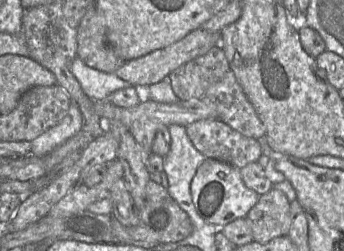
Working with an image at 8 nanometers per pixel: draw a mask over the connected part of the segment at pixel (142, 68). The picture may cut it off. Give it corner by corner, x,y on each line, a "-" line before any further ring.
200,27
191,31
181,40
167,47
155,50
139,58
126,61
114,73
121,79
129,82
132,86
138,86
138,85
150,86
162,80
168,79
168,76
173,71
175,71
185,63
199,56
204,55
214,46
220,45
219,42
220,42
219,33
211,33

